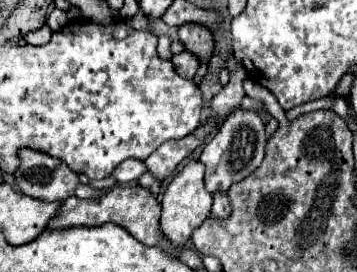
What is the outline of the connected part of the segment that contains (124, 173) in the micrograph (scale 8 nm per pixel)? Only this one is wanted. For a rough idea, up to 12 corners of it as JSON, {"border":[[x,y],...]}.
{"border":[[126,159],[112,173],[118,183],[136,181],[146,173],[140,159]]}

